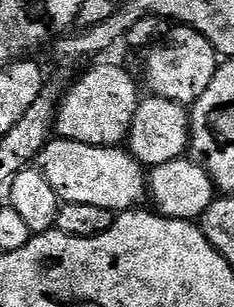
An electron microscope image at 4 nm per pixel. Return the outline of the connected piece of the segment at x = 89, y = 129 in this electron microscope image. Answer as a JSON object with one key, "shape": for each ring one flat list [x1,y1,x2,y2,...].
{"shape":[[93,64,81,79,70,85,57,107,56,133,88,146,121,146,131,132,139,101,137,82,121,66]]}

